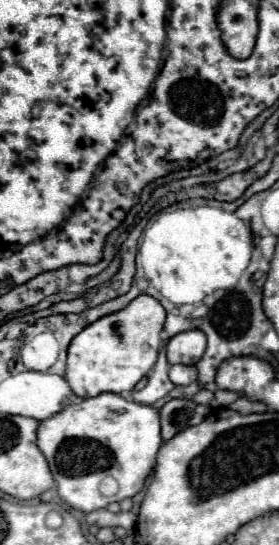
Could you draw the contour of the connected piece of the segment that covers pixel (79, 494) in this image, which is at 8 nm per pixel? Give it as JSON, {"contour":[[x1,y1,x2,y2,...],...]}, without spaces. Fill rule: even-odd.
{"contour":[[109,392,63,408,57,416,41,422,37,430,37,446,49,462,51,474,57,482,57,492,61,500,75,510,99,510,107,508,111,502,121,502,123,498,139,494,147,476,155,468,155,456,161,444,159,412,153,406,137,404]]}

